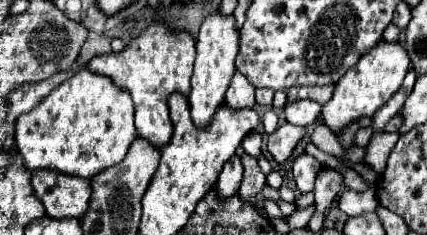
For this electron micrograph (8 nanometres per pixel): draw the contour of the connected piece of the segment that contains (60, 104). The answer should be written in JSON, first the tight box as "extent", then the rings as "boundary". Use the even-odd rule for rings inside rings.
{"extent":[16,66,136,178],"boundary":[[[80,66],[74,76],[64,80],[60,86],[56,86],[46,98],[38,102],[30,112],[18,116],[16,120],[16,148],[20,156],[24,158],[24,166],[30,170],[40,168],[54,168],[64,174],[92,178],[104,168],[110,168],[126,156],[128,146],[136,138],[134,128],[134,104],[126,90],[118,88],[108,76],[98,76],[90,72],[86,66]]]}

